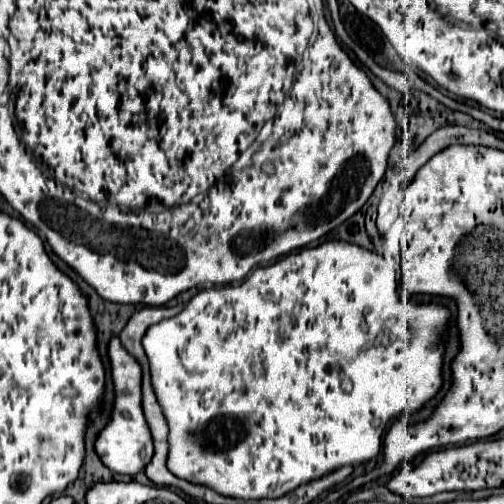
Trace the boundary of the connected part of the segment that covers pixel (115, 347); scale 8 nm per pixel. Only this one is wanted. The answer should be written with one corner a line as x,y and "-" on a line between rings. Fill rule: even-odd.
113,337
109,341
107,355
109,355
109,363
111,363
111,381
113,381
113,389
115,389
115,401
113,401
111,419
107,421
107,425
103,427
103,431
99,431
99,435
95,439
95,453
99,455
99,459
111,473
133,475
133,473
143,471
143,467
149,463
149,459
153,455
151,433
149,433
149,427
145,423
143,409
141,409
141,367
123,349
123,345
117,337

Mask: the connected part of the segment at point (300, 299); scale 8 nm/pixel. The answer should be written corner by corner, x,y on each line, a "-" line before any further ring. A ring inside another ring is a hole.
325,241
317,247
289,253
273,265
257,267
247,279
237,285
203,289
185,305
181,313
151,325
145,331
141,345
149,359
153,391
169,427
167,469
179,479
201,483
203,487
211,487
213,491
219,491
219,495
227,495
233,499
279,499
279,495
287,495
295,491
295,487
321,479
323,475
329,475
331,471
337,471
345,465
355,467
375,459
381,453
381,437
387,427
401,415
419,413
439,393
443,385
445,339
451,323
451,313
441,303
403,303
395,265
395,259
359,247
355,243
-
229,327
295,327
295,337
229,337

